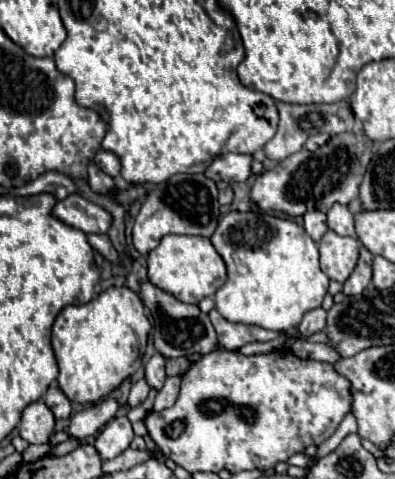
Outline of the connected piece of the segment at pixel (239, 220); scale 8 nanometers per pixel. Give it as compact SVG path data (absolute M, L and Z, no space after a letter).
M229 212L219 220L211 242L227 264L227 280L215 292L215 308L229 322L285 332L293 330L305 312L321 306L329 278L319 268L317 244L295 220L267 212Z

